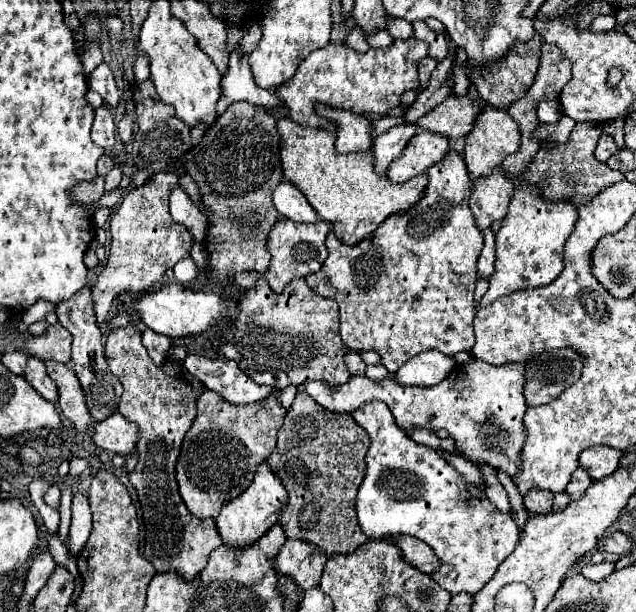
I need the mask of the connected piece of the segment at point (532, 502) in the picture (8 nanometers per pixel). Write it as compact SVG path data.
M533 487L533 491L529 491L529 495L523 497L523 503L525 503L527 511L531 511L531 513L549 513L551 503L553 503L553 493L537 491L537 487Z

